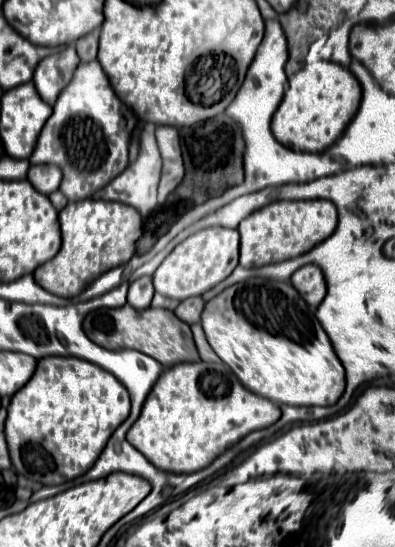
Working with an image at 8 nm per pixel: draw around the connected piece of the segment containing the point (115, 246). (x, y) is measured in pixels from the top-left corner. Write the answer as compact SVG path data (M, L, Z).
M104 200L68 202L66 208L60 212L60 224L62 224L62 248L52 260L36 268L34 280L44 290L62 298L78 296L100 274L120 264L126 264L136 252L136 240L142 236L142 218L138 210L120 202L104 202Z

